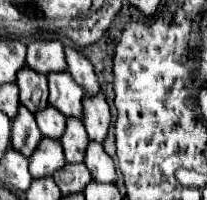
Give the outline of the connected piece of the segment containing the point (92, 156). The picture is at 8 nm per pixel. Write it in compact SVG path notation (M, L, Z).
M91 141L89 149L85 153L85 165L93 177L93 181L103 181L103 183L115 183L117 173L113 159L103 151L103 145Z

